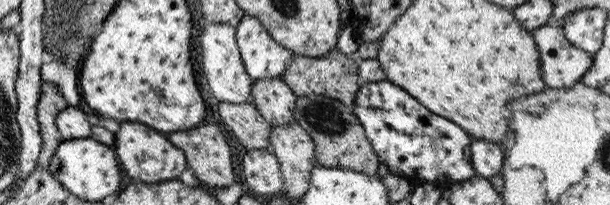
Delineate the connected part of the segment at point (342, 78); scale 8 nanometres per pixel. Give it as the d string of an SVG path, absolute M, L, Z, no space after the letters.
M336 47L332 48L324 57L302 57L291 54L291 61L281 73L281 79L298 96L325 95L338 100L345 106L352 105L360 84L357 74L357 61L352 56L340 53Z

